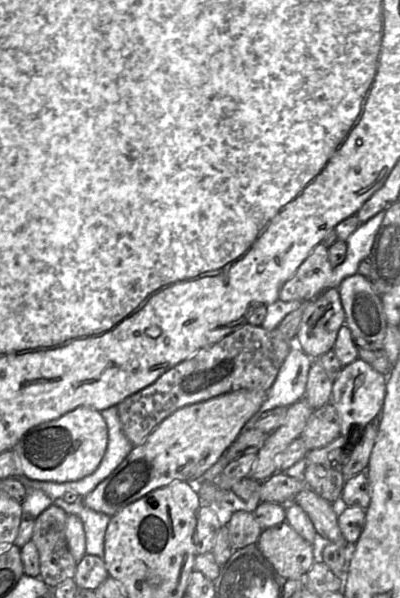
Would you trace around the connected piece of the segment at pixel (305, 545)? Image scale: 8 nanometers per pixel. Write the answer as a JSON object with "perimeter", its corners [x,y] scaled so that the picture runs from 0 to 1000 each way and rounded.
{"perimeter":[[[715,871],[658,885],[640,911],[688,955],[713,968],[760,967],[788,940],[785,911],[753,898]]]}

